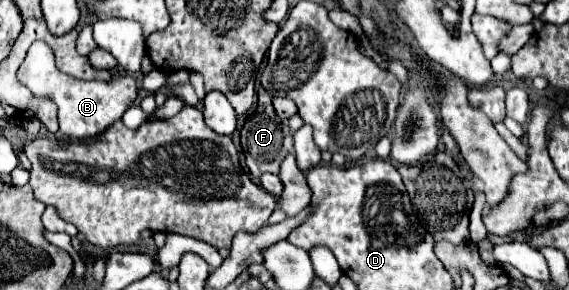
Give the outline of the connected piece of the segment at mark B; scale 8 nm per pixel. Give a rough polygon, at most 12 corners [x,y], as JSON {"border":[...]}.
{"border":[[32,43],[18,79],[58,105],[60,133],[92,139],[138,97],[132,75],[84,81]]}

